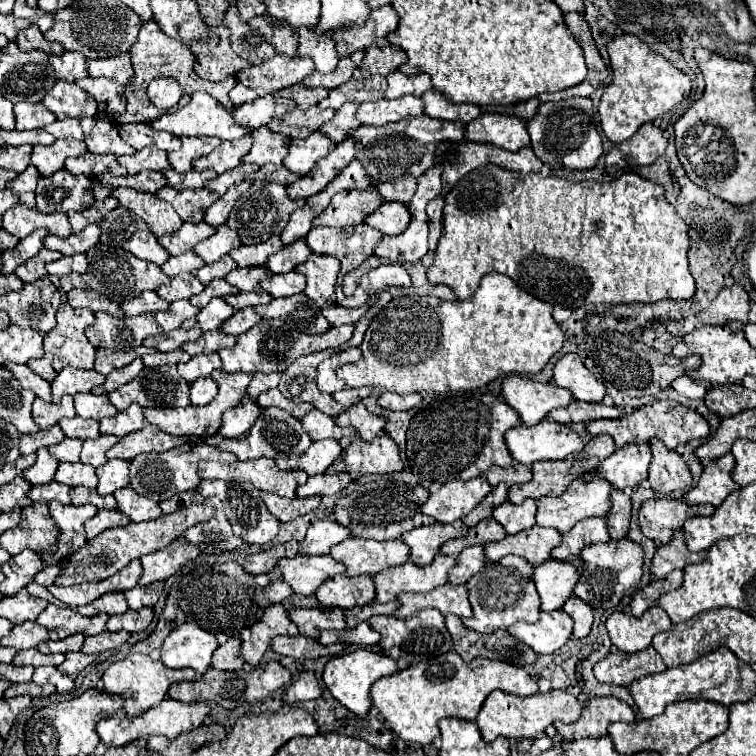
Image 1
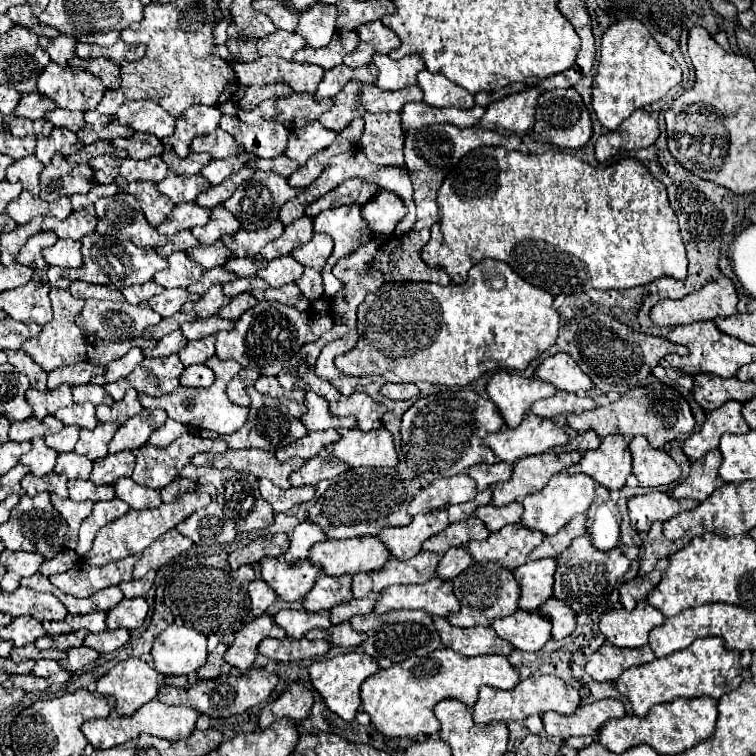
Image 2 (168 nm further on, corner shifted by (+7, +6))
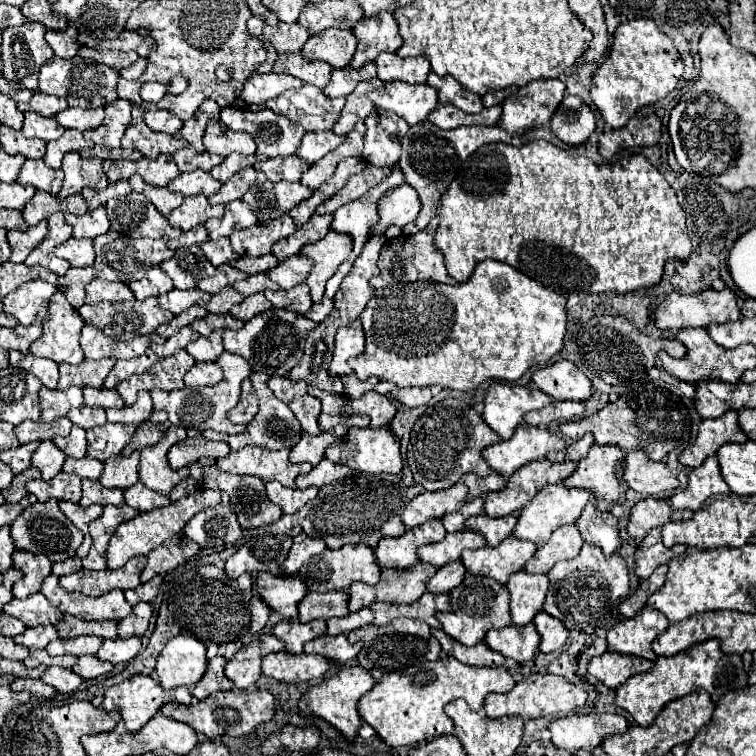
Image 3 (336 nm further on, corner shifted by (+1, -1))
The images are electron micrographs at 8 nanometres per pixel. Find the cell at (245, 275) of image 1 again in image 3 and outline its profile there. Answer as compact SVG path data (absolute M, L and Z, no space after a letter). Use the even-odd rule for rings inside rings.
M266 254L266 256L258 256L258 258L236 258L230 262L234 268L246 272L248 276L252 274L266 274L270 268L274 268L278 264L274 254Z

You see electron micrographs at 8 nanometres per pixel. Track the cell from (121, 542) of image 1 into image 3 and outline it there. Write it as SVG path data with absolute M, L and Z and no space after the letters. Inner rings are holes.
M200 488L196 490L194 494L188 494L176 502L170 502L168 506L162 506L162 508L154 508L154 510L148 510L144 514L138 514L134 520L128 520L124 522L122 526L116 528L112 540L110 540L110 546L108 546L108 552L106 552L106 558L108 558L108 568L120 568L124 566L130 558L134 556L140 556L140 554L148 554L150 550L158 548L164 540L172 538L174 534L182 532L182 528L186 526L186 522L196 516L200 510L208 508L208 506L216 506L220 502L220 490L208 490L208 488Z

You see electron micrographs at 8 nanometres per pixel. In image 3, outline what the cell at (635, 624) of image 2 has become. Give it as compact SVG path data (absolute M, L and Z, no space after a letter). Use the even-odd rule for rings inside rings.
M644 606L634 618L624 620L608 630L608 646L620 654L632 654L646 660L656 660L652 640L668 628L668 618L650 606Z

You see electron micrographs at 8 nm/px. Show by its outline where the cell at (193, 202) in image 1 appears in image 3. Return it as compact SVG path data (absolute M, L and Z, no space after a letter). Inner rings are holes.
M194 170L188 174L178 174L168 188L172 192L180 192L184 196L194 196L194 194L204 194L204 196L212 196L214 192L218 192L218 188L222 186L220 180L214 180L210 176L210 172L202 172L202 170Z

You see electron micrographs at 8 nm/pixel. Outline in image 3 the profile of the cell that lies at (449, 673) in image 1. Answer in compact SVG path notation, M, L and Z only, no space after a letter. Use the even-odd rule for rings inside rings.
M440 656L436 662L426 660L425 664L416 664L403 671L384 674L382 680L360 698L358 712L360 718L370 724L388 746L418 744L442 734L453 734L453 721L444 712L444 706L448 702L464 698L472 710L482 710L486 694L510 692L514 684L514 678L502 666L464 666L452 656Z

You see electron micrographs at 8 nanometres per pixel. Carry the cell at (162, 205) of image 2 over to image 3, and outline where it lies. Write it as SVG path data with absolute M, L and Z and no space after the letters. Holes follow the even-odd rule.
M146 184L142 194L158 208L158 212L162 216L168 216L184 200L184 196L178 196L178 192L170 192L168 188L158 188L158 186L152 186L152 184Z

